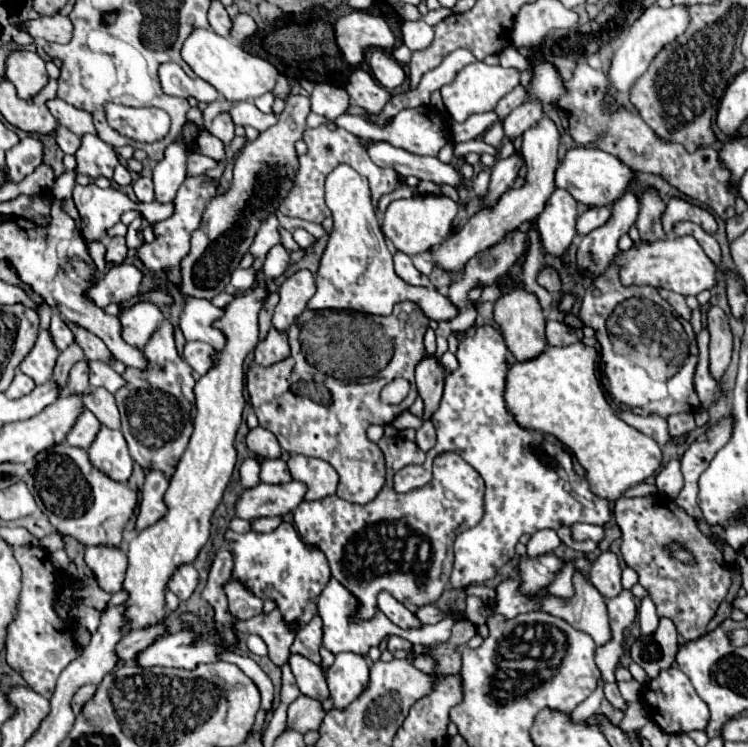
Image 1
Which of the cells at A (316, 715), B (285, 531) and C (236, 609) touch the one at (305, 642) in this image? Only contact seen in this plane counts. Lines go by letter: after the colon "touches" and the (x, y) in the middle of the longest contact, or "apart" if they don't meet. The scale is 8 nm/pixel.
A: apart
B: touches (308, 622)
C: apart

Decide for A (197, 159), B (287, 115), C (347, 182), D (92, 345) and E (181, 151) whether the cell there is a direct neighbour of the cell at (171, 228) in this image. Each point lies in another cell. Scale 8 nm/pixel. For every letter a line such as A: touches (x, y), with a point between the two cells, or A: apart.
A: touches (196, 174)
B: touches (190, 240)
C: apart
D: apart
E: touches (179, 188)

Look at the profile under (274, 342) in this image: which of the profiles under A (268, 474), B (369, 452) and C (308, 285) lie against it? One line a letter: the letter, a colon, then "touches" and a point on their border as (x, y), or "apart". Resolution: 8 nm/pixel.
A: apart
B: touches (274, 362)
C: touches (277, 329)

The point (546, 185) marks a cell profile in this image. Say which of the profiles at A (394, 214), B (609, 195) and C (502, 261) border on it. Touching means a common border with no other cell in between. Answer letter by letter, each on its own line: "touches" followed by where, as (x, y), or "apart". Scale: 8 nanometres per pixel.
A: touches (445, 239)
B: touches (554, 175)
C: touches (485, 249)

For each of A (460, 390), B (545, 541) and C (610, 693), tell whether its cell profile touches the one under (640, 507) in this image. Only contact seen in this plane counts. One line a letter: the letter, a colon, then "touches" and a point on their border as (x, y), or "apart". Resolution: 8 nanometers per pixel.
A: touches (611, 510)
B: apart
C: apart

